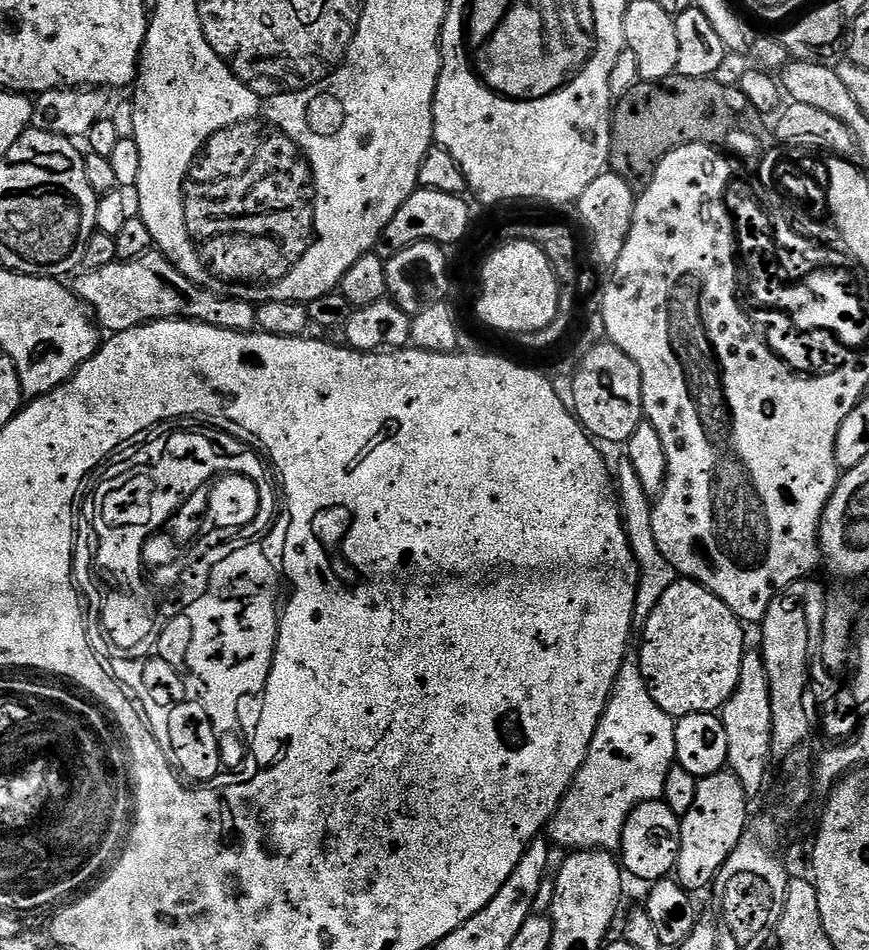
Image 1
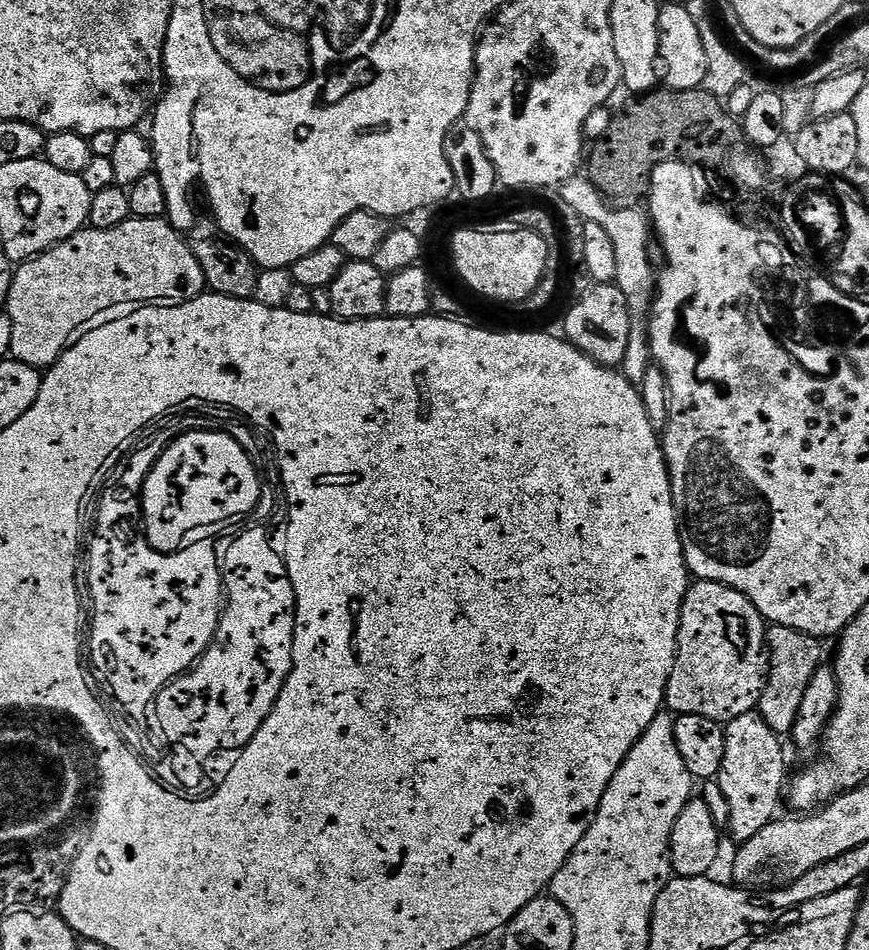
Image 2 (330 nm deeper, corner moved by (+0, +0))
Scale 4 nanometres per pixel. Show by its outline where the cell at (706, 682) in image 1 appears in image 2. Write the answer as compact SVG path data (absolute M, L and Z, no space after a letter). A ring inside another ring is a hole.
M696 580L695 583L689 587L686 598L684 599L684 605L680 611L680 629L678 630L678 638L676 639L676 661L672 664L672 673L670 674L668 685L664 691L667 711L682 716L698 714L702 718L710 718L722 725L727 725L728 721L738 718L742 714L757 711L760 703L760 695L767 682L768 654L766 651L766 621L764 617L761 616L760 611L758 611L741 592L734 590L730 586L719 584L713 580Z

